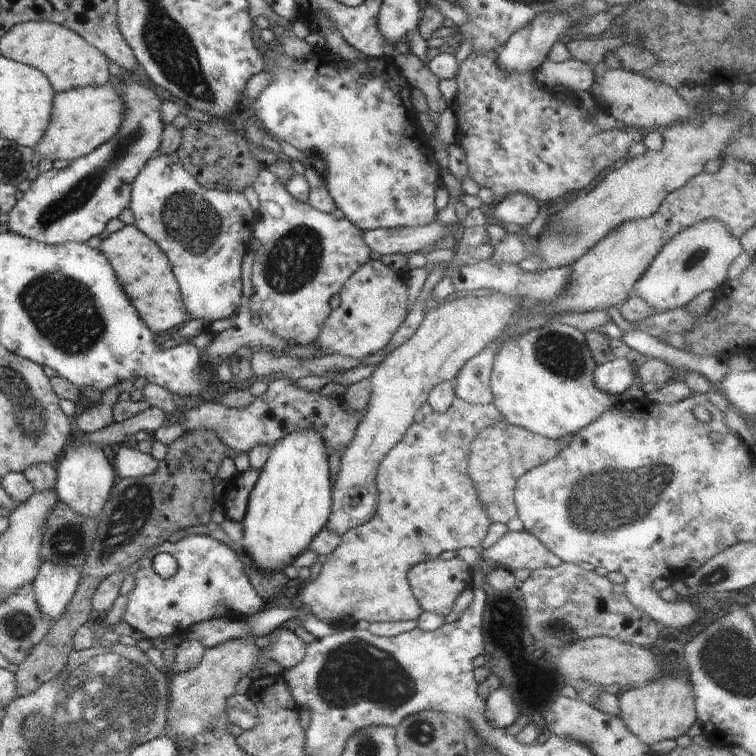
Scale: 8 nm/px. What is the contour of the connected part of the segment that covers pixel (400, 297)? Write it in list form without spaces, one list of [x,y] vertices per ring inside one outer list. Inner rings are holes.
[[[380,260],[364,263],[345,282],[341,305],[331,310],[315,345],[320,355],[341,354],[365,358],[384,348],[406,318],[408,281]]]

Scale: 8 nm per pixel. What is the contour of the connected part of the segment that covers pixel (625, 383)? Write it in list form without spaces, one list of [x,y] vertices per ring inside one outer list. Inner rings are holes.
[[[614,358],[596,367],[593,382],[605,393],[620,396],[625,390],[632,388],[635,371],[627,359]]]

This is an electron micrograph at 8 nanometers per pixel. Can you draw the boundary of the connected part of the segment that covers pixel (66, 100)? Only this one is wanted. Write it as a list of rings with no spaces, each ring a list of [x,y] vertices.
[[[113,78],[99,87],[82,87],[56,93],[52,101],[51,121],[39,143],[33,146],[33,152],[41,159],[72,162],[114,137],[124,114],[124,104],[119,95],[121,84],[119,79]]]

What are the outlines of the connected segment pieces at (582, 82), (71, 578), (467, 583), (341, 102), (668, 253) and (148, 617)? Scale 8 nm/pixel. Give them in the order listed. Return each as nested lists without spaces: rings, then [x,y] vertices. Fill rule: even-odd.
[[[572,58],[561,63],[546,60],[538,68],[537,80],[551,90],[555,86],[561,86],[570,96],[574,96],[584,90],[590,92],[593,72],[587,64]]]
[[[50,559],[43,560],[33,580],[33,592],[45,617],[56,622],[63,615],[80,579],[80,569]]]
[[[457,556],[446,561],[434,558],[425,563],[418,563],[409,569],[407,577],[415,599],[419,602],[422,610],[435,612],[443,617],[453,611],[458,594],[465,588],[473,586],[470,566]]]
[[[327,46],[322,48],[315,48],[315,54],[309,61],[302,61],[303,65],[300,70],[294,69],[292,71],[284,71],[280,68],[274,68],[275,82],[272,82],[262,94],[254,100],[254,110],[246,110],[247,114],[254,114],[254,118],[258,120],[258,124],[273,138],[281,138],[298,148],[300,152],[306,152],[312,156],[316,161],[319,173],[325,179],[325,185],[328,192],[331,194],[334,201],[336,213],[348,219],[356,228],[361,231],[368,229],[401,229],[402,227],[423,227],[429,225],[437,218],[437,208],[435,205],[435,194],[441,182],[441,164],[435,157],[433,148],[429,145],[427,136],[417,122],[416,112],[413,110],[411,103],[411,90],[412,86],[401,75],[401,71],[396,66],[381,66],[380,58],[366,58],[360,61],[354,61],[346,64],[340,72],[334,71],[330,65],[332,61],[338,61],[337,56],[331,52]]]
[[[720,220],[700,221],[689,226],[672,237],[668,244],[656,255],[647,271],[637,280],[637,294],[640,295],[657,312],[664,312],[687,305],[695,296],[705,290],[717,291],[719,286],[728,281],[727,270],[737,256],[744,252],[738,237]]]
[[[189,530],[189,534],[182,540],[170,543],[162,543],[160,546],[149,550],[138,562],[140,568],[136,572],[135,588],[129,594],[129,601],[124,620],[132,628],[140,630],[146,639],[151,641],[162,636],[183,636],[191,626],[214,620],[214,618],[234,618],[247,620],[250,616],[262,611],[264,600],[254,590],[248,575],[245,573],[243,562],[239,559],[236,551],[222,541],[206,535],[196,534]],[[168,553],[177,562],[176,572],[169,577],[163,577],[154,572],[152,559],[156,554]]]

